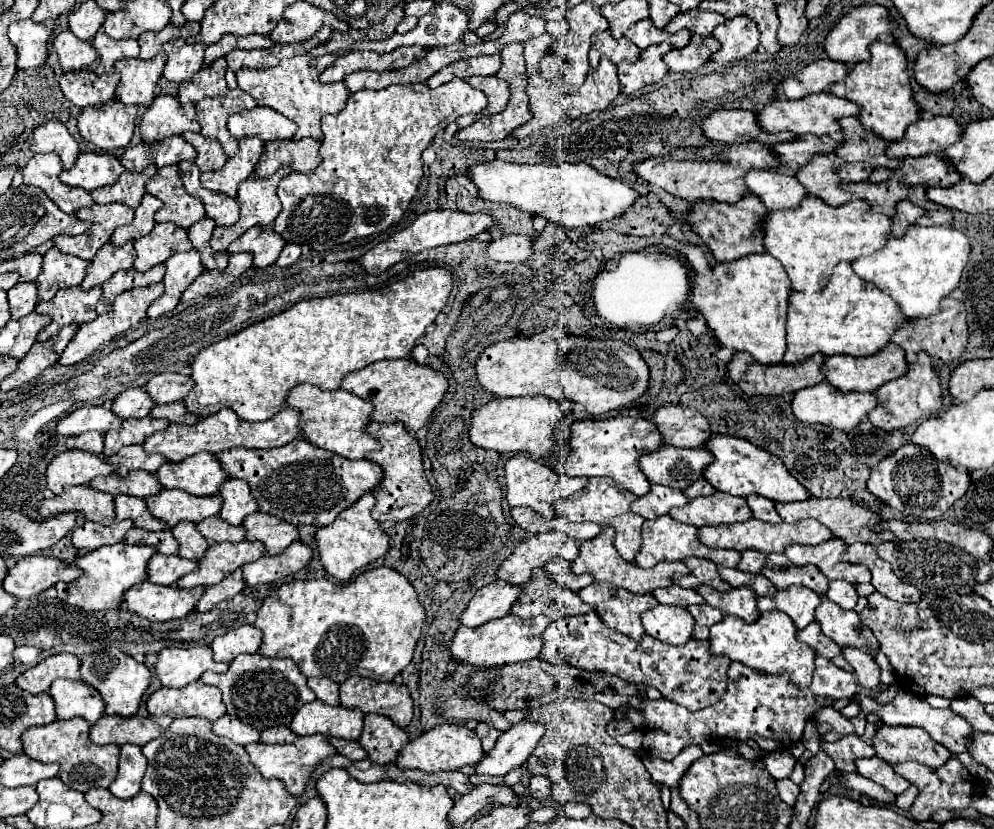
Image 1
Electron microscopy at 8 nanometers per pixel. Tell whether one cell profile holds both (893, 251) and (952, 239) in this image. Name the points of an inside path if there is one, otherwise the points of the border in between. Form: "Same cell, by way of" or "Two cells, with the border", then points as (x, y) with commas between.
Same cell, by way of (948, 253)

